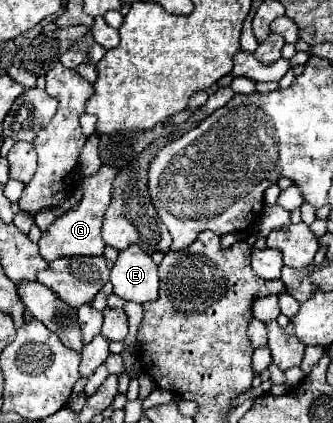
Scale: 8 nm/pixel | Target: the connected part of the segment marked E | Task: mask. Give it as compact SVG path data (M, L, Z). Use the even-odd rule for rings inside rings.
M137 244L119 252L115 266L111 268L113 292L127 302L153 302L159 292L157 264Z

